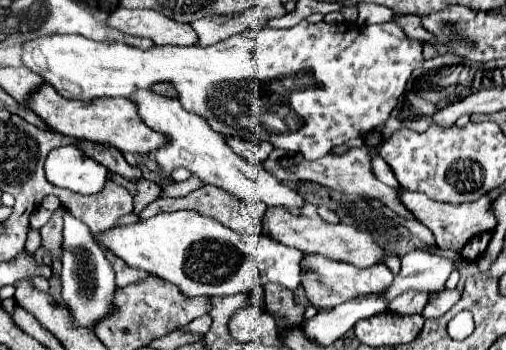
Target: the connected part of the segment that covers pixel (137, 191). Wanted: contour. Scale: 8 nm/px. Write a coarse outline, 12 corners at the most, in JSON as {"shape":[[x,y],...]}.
{"shape":[[122,176],[112,180],[134,198],[134,212],[140,212],[160,198],[162,188],[154,182],[130,182]]}

